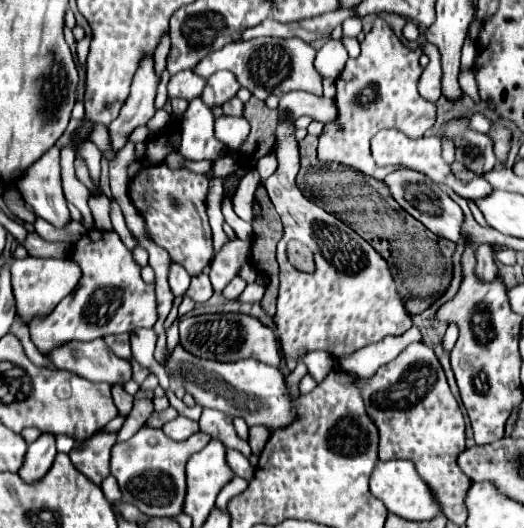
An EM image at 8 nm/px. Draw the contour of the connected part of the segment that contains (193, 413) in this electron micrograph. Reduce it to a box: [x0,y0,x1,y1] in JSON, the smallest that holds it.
[166,391,202,421]

